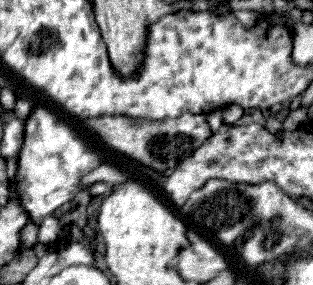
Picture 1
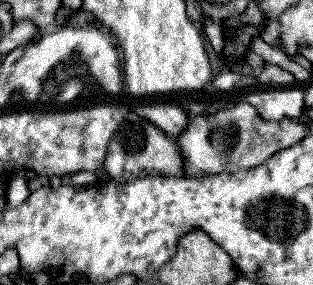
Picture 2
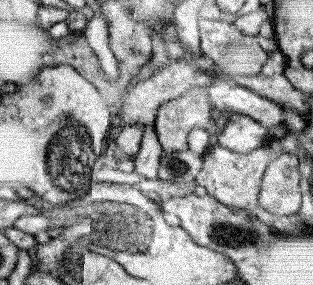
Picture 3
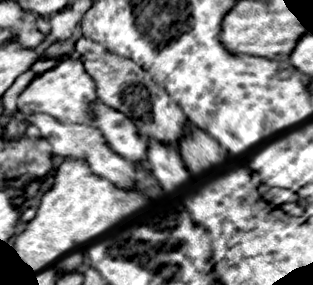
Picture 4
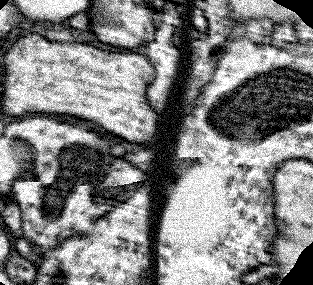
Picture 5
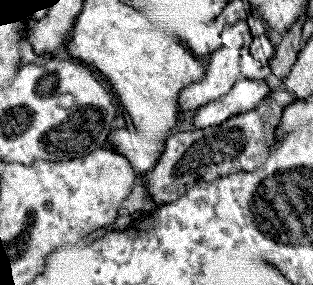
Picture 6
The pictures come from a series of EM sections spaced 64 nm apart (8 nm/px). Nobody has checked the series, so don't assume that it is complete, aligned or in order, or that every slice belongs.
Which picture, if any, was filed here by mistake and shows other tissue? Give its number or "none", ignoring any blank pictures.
3

